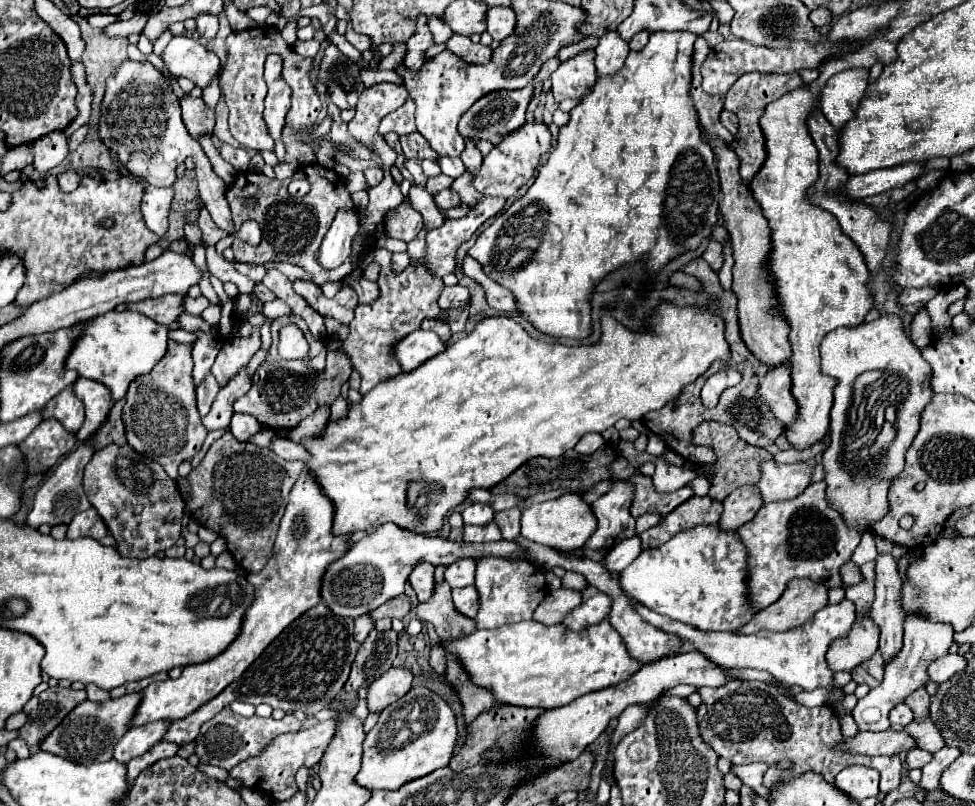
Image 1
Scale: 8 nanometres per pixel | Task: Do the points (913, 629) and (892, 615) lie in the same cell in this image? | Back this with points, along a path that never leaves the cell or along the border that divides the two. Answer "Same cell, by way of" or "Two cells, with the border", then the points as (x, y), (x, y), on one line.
Two cells, with the border (885, 664), (889, 663), (892, 659), (895, 659), (895, 656), (898, 655), (898, 653), (902, 650), (904, 636), (903, 622), (905, 621), (905, 618)

